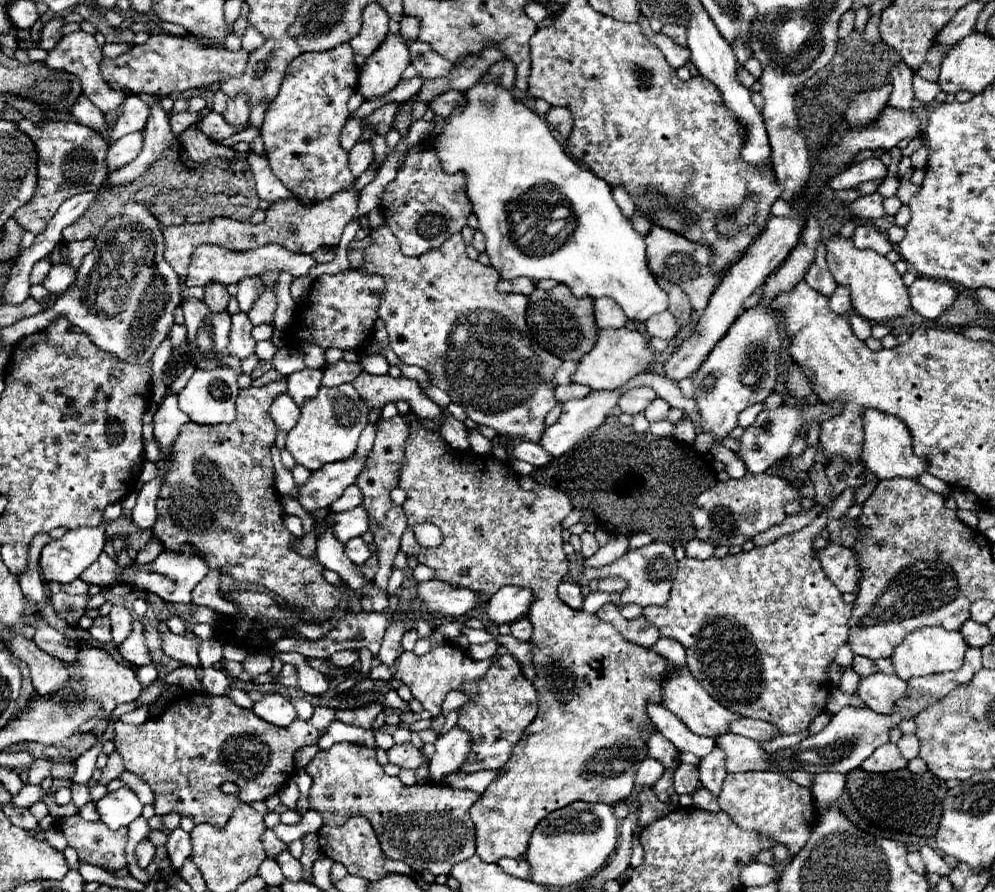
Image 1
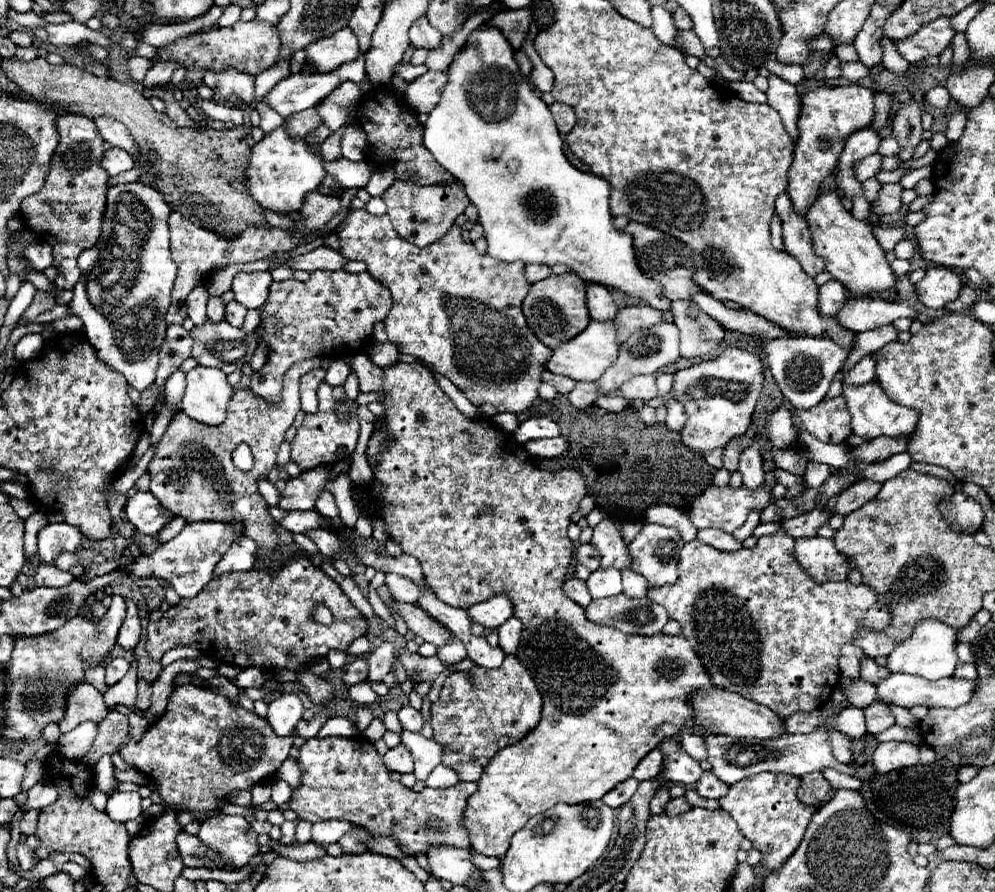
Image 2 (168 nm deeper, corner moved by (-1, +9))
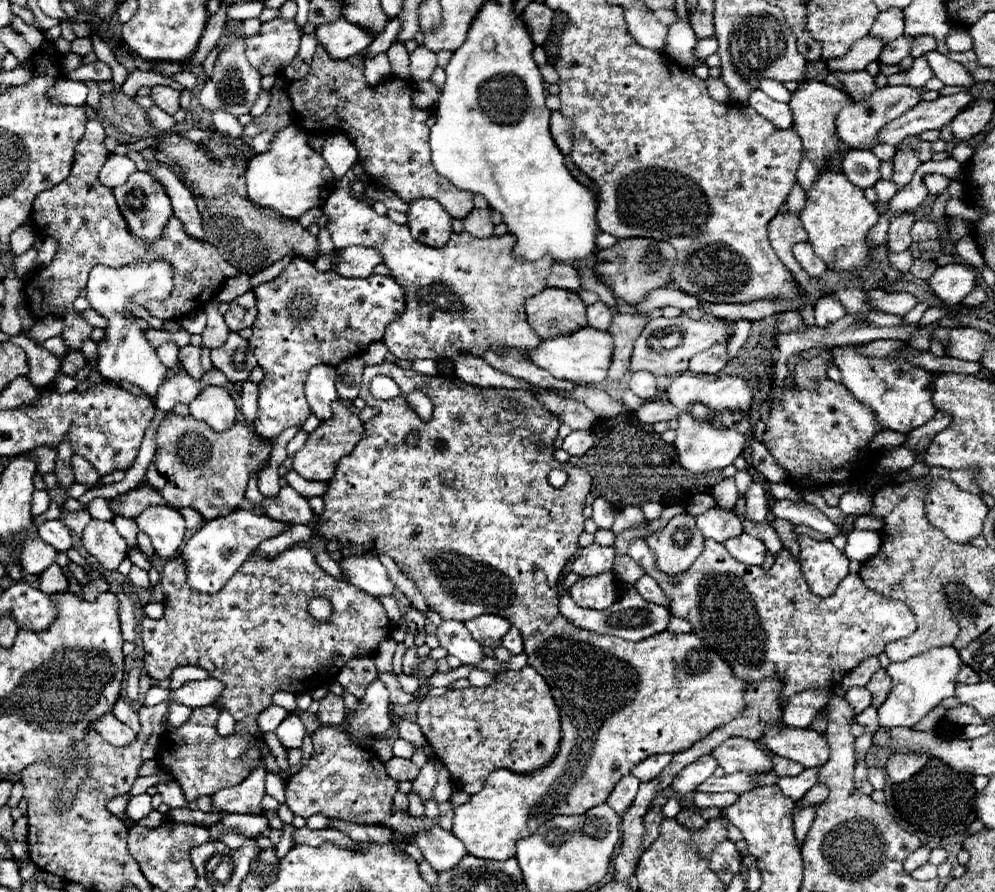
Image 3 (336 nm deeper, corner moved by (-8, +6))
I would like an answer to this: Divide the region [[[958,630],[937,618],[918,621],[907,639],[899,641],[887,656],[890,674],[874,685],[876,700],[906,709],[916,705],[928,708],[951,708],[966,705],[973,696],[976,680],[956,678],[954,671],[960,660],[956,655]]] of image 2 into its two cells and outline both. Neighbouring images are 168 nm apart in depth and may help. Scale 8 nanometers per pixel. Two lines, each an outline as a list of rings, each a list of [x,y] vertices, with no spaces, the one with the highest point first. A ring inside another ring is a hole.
[[[937,618],[918,621],[910,636],[896,643],[892,653],[887,656],[886,667],[893,673],[907,673],[930,680],[954,676],[957,662],[960,660],[955,651],[958,644],[957,635],[956,628]]]
[[[893,673],[882,678],[874,685],[876,688],[876,700],[890,705],[896,705],[906,709],[912,709],[916,705],[928,708],[951,708],[955,709],[960,705],[966,705],[973,696],[976,688],[976,680],[969,681],[956,678],[955,676],[944,677],[937,680],[925,679],[921,676],[907,673]]]

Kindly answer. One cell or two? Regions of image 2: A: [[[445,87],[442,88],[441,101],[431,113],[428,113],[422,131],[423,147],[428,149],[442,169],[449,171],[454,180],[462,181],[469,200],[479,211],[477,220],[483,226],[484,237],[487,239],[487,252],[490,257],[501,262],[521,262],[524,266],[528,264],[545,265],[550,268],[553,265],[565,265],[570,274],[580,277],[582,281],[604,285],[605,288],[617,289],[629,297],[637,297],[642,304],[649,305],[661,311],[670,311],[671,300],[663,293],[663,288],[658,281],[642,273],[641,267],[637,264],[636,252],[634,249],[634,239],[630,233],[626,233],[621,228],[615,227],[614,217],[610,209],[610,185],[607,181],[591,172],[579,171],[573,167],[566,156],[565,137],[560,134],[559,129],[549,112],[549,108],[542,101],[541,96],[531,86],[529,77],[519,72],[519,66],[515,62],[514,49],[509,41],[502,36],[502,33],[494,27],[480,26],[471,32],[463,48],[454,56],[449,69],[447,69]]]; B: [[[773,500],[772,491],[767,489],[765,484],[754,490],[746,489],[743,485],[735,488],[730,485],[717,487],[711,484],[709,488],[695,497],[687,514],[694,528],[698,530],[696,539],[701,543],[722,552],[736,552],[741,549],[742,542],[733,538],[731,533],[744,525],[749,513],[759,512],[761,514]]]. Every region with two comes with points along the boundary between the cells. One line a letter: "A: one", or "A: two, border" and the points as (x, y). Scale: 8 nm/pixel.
A: one
B: two, border (698, 530), (713, 527), (730, 533)

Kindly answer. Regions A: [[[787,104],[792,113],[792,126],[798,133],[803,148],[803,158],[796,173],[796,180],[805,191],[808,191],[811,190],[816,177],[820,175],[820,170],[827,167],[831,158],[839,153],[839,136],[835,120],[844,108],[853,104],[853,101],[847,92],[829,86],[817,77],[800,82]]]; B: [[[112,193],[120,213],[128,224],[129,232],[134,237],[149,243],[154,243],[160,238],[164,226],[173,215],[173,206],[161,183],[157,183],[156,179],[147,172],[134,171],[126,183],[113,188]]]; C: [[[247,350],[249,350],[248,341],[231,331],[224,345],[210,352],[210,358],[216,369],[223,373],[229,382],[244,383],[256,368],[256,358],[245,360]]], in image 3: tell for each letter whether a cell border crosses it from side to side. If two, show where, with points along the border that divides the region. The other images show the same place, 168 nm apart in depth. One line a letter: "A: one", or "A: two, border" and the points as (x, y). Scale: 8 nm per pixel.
A: one
B: one
C: one

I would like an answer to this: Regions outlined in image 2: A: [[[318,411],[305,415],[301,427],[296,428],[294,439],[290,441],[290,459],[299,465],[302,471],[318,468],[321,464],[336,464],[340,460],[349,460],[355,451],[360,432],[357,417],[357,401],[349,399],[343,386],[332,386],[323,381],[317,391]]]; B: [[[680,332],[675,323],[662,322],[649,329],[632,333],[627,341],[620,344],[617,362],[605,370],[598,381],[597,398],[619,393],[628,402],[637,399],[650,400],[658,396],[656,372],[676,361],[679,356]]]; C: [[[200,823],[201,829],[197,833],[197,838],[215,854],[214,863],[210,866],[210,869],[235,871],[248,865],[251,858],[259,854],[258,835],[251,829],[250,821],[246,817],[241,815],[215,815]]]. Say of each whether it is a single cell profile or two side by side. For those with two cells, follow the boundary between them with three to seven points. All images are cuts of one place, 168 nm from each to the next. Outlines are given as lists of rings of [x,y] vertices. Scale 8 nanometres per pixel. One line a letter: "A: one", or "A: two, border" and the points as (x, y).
A: one
B: two, border (655, 374), (639, 374), (630, 377), (619, 388), (618, 392)
C: one

